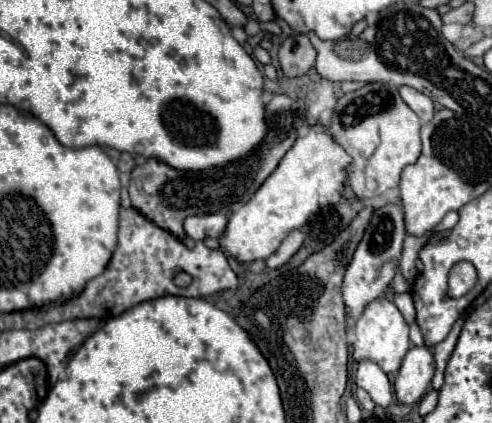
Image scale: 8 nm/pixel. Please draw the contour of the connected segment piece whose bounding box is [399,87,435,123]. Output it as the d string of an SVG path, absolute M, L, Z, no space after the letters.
M401 87L399 93L401 93L401 99L419 115L419 119L423 123L431 121L433 113L435 113L435 103L431 101L431 97L427 97L425 93L419 93L413 87Z

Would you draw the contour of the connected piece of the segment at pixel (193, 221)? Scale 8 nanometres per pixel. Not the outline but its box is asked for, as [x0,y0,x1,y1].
[185,213,227,241]

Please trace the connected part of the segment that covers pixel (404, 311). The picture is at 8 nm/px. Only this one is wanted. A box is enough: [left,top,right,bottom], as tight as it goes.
[393,293,415,325]

